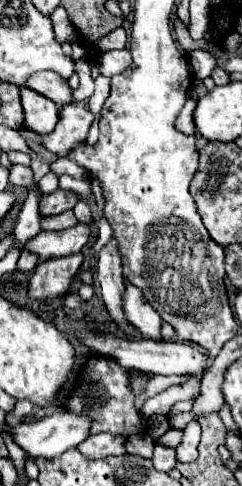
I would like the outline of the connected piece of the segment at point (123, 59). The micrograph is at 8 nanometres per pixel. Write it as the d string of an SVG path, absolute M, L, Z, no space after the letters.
M121 49L121 51L105 51L99 57L99 71L107 77L117 75L121 71L125 71L129 65L133 63L129 49Z

